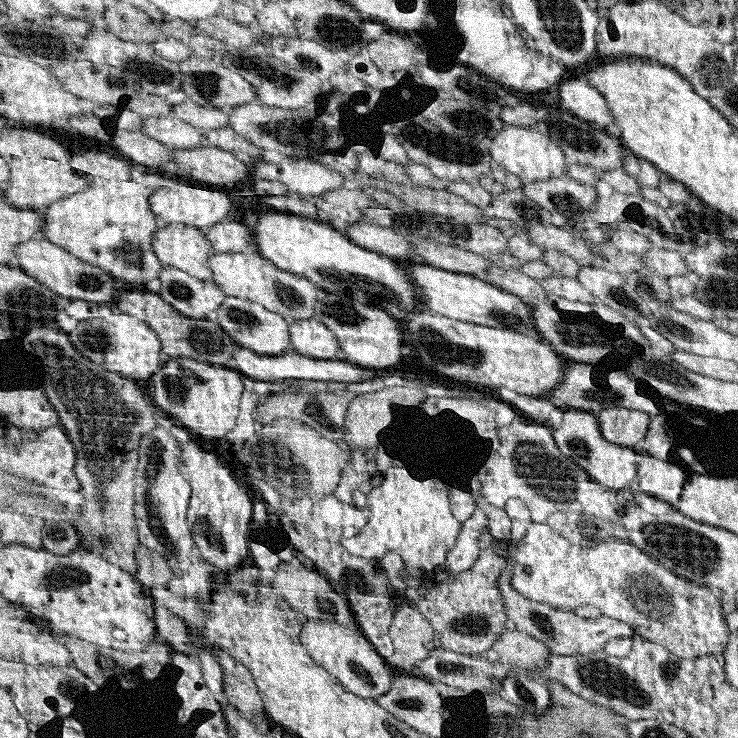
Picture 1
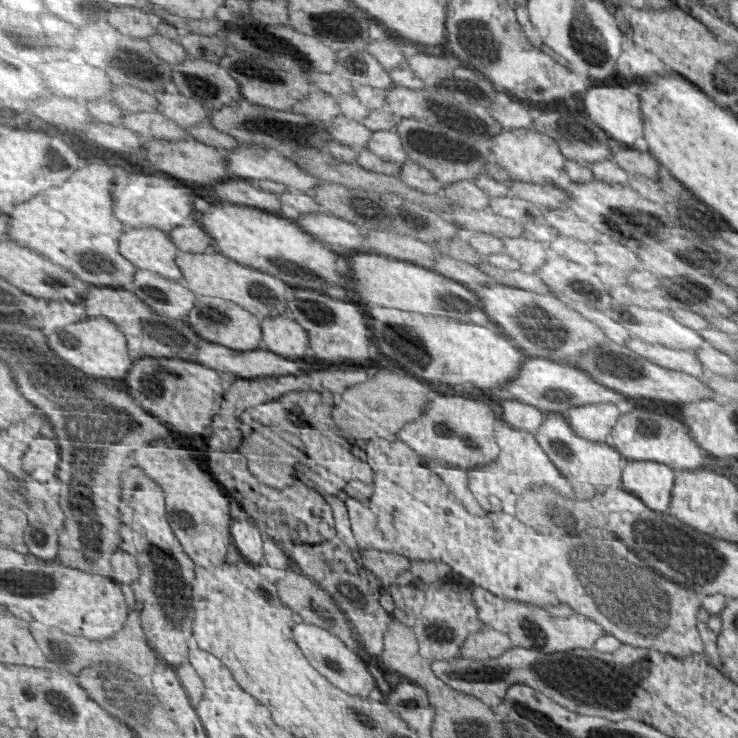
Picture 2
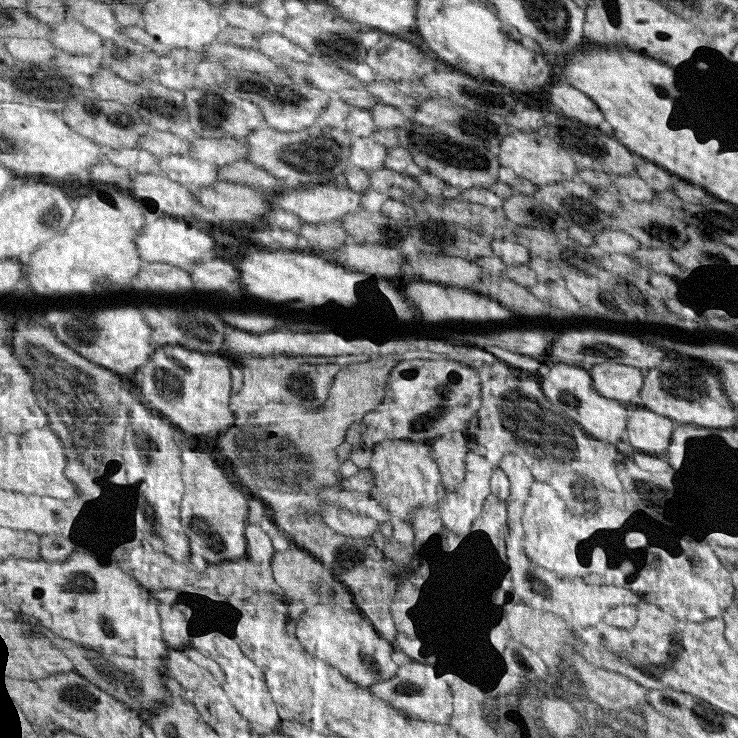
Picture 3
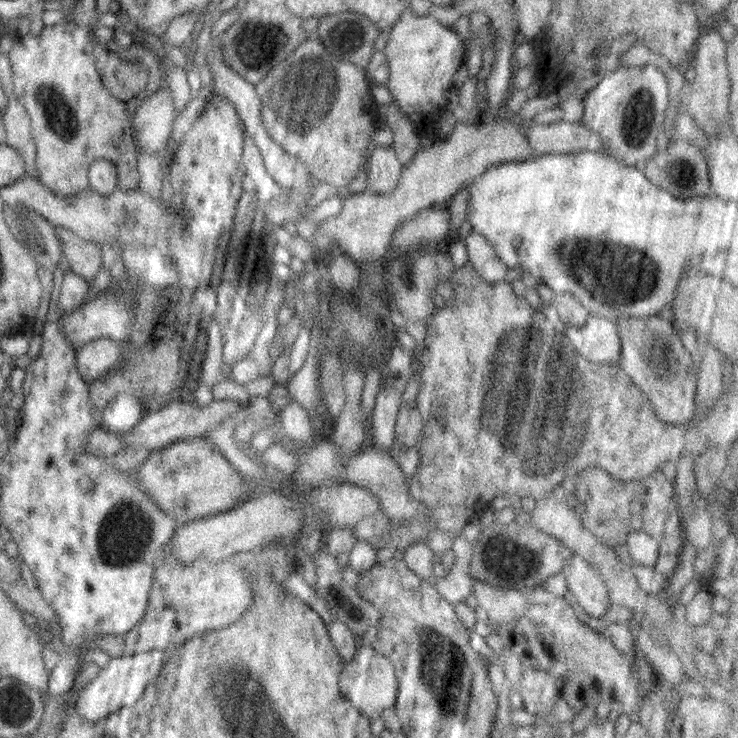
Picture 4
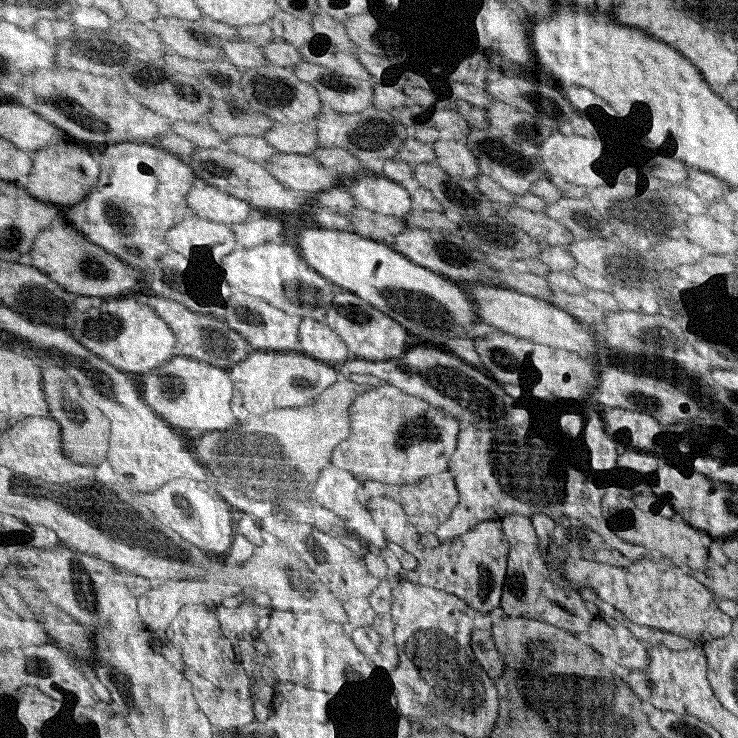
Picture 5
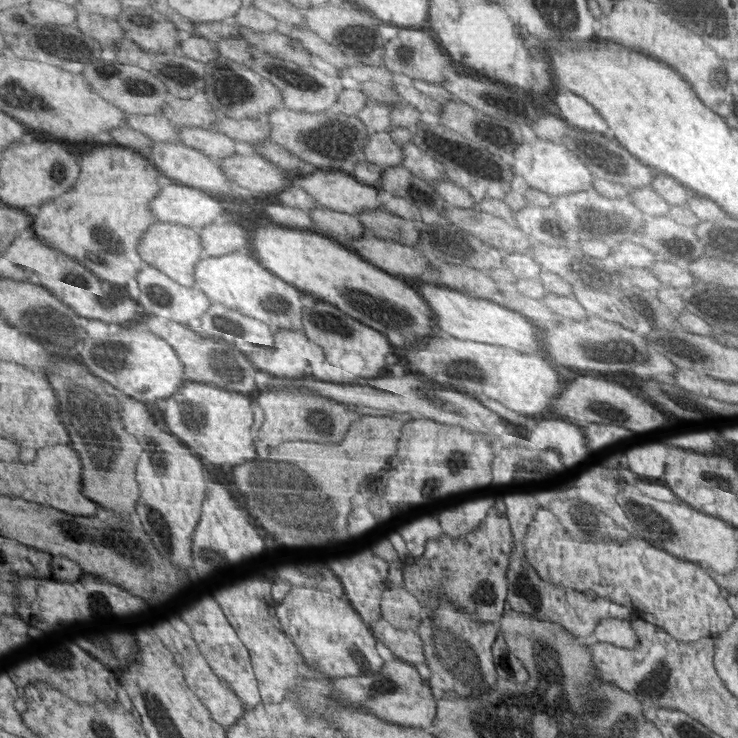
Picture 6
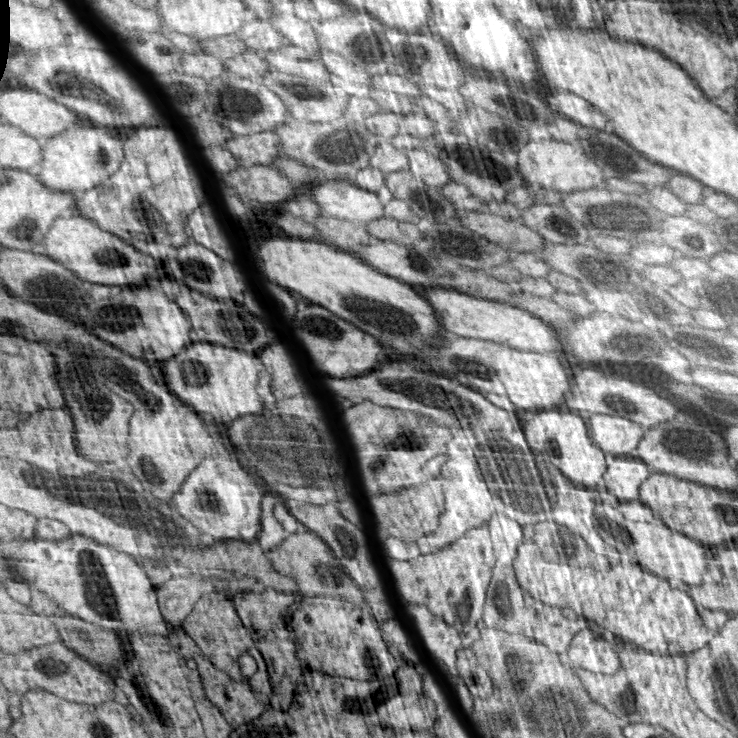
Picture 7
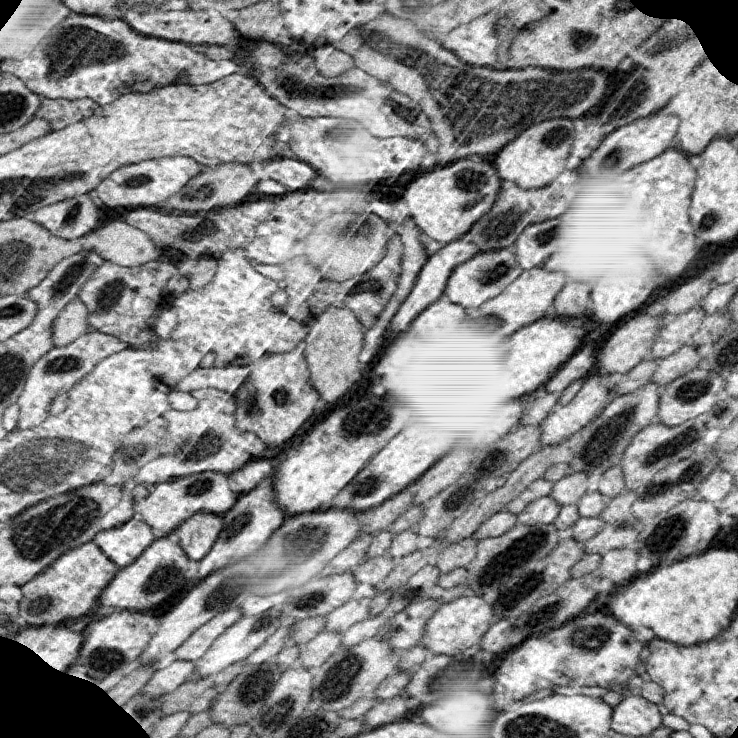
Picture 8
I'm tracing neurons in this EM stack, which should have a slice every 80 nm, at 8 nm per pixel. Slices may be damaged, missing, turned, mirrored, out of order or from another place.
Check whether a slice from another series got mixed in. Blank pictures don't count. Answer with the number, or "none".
4

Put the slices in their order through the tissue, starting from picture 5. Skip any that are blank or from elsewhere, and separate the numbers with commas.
5, 7, 6, 3, 1, 8, 2

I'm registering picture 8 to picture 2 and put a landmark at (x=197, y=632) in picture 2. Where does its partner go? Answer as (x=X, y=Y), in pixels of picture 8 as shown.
(x=242, y=82)

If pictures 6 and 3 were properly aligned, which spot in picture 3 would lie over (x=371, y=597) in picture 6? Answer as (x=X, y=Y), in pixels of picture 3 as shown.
(x=382, y=602)

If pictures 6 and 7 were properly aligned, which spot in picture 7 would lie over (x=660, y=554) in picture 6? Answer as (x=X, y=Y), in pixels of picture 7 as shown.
(x=635, y=574)

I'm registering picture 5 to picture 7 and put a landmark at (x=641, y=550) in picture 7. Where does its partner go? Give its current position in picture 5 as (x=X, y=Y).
(x=655, y=542)

